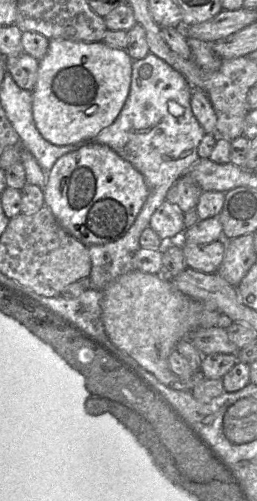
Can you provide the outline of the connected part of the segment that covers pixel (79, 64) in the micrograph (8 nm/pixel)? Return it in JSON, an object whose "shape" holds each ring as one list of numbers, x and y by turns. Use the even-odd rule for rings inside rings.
{"shape":[[49,39,45,56,39,61,33,96,33,119,43,138,54,145,81,145,110,126,120,114,128,97,133,59,125,49,112,48,104,42]]}

